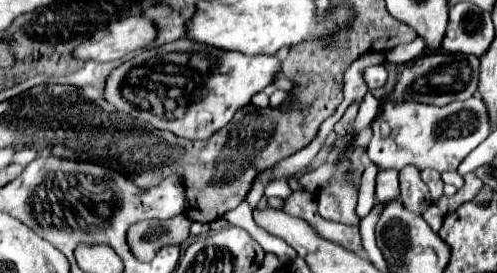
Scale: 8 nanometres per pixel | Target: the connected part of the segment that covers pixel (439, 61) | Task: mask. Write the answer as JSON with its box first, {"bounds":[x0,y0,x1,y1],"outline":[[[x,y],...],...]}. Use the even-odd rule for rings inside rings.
{"bounds":[377,52,479,114],"outline":[[[445,52],[419,56],[395,76],[395,86],[391,92],[383,94],[377,114],[381,112],[385,102],[403,102],[403,94],[407,96],[407,102],[421,102],[435,106],[445,106],[455,100],[467,100],[477,92],[477,84],[479,84],[477,68],[479,68],[479,58],[475,56],[449,56]]]}

